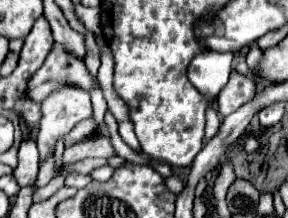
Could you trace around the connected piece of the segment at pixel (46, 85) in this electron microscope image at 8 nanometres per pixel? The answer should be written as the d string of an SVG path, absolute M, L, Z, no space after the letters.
M54 44L44 66L32 76L28 86L30 86L28 96L34 102L42 102L50 92L56 92L58 88L64 88L64 86L74 86L74 88L92 92L100 84L88 72L82 58L68 52L62 44Z

